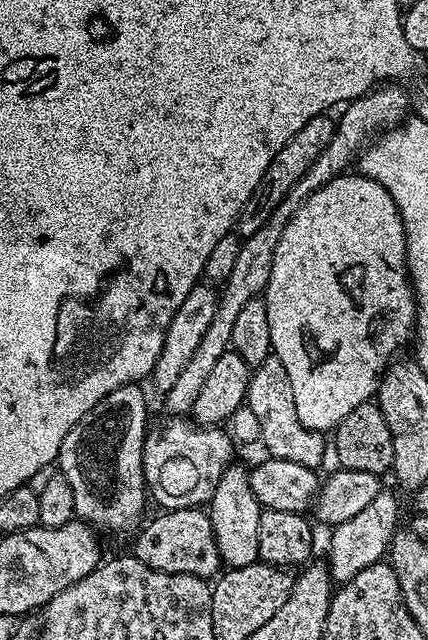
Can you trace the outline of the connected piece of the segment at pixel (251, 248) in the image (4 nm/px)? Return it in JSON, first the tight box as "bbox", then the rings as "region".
{"bbox":[164,85,410,416],"region":[[[379,85],[369,94],[362,98],[355,98],[353,102],[349,103],[341,111],[341,113],[343,112],[342,119],[340,117],[337,119],[334,135],[328,148],[324,148],[324,152],[320,152],[320,156],[316,156],[316,160],[310,165],[308,172],[304,172],[304,176],[300,176],[300,180],[296,180],[296,184],[290,189],[288,196],[284,196],[284,200],[280,200],[276,212],[272,212],[272,216],[268,216],[265,224],[257,232],[252,232],[252,236],[242,238],[242,247],[236,256],[236,264],[232,267],[232,276],[228,276],[228,280],[221,287],[216,316],[212,320],[212,324],[208,324],[208,332],[204,332],[204,340],[200,340],[200,348],[196,350],[196,356],[192,356],[192,360],[188,362],[188,368],[184,368],[184,372],[180,372],[176,384],[172,384],[172,388],[165,391],[164,398],[166,398],[167,408],[171,410],[169,412],[171,415],[186,416],[193,411],[194,401],[196,396],[200,396],[200,388],[204,388],[204,379],[208,376],[208,371],[216,365],[216,360],[220,360],[220,356],[224,356],[226,350],[231,349],[232,328],[236,325],[237,314],[243,310],[244,304],[248,304],[248,300],[265,295],[266,285],[272,276],[272,260],[276,256],[276,244],[280,244],[280,236],[284,236],[284,228],[288,224],[288,220],[292,220],[292,216],[296,216],[296,212],[306,203],[308,196],[312,196],[324,184],[347,173],[375,135],[402,125],[408,114],[406,109],[410,106],[410,98],[398,86],[401,85]]]}

